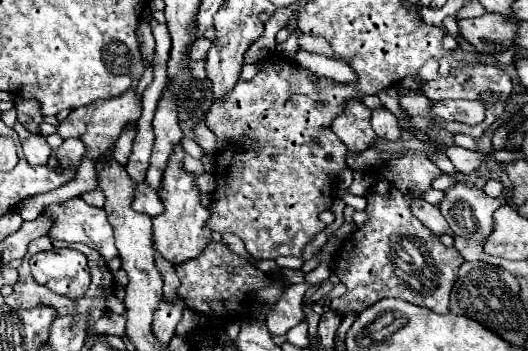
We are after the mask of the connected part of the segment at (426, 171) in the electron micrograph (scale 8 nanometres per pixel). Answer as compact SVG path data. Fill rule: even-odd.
M422 89L400 93L398 101L408 113L410 125L426 133L430 141L422 141L410 131L402 131L398 141L376 137L372 145L374 149L402 153L402 157L392 157L378 165L378 173L382 175L374 175L374 185L364 195L368 201L368 221L343 242L334 259L334 273L338 275L340 283L346 285L346 293L339 299L328 299L325 305L340 314L364 311L376 301L388 297L406 299L408 303L428 307L436 313L448 313L448 297L456 281L458 267L464 261L456 249L444 247L438 237L422 235L422 223L416 221L410 205L414 199L422 199L426 189L432 187L432 181L442 175L442 171L428 157L432 153L444 153L446 147L454 145L454 133L440 127L436 119L474 125L484 119L484 105L480 101L430 101Z

